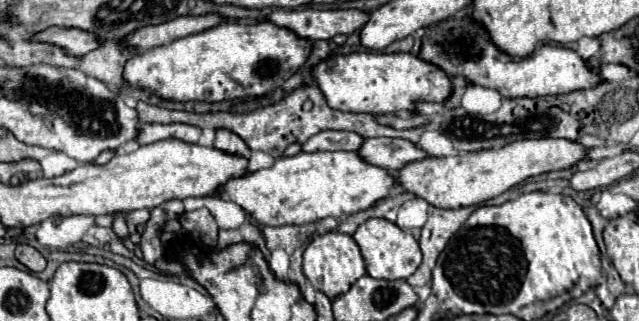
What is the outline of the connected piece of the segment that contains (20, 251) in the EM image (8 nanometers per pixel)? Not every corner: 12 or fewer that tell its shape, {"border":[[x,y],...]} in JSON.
{"border":[[18,243],[16,259],[30,271],[46,267],[46,259],[28,243]]}

